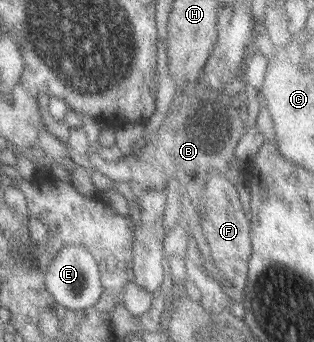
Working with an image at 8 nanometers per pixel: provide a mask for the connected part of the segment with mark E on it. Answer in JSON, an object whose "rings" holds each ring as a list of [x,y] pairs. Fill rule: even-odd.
{"rings":[[[66,245],[57,252],[52,261],[40,273],[45,291],[53,301],[70,310],[72,313],[92,308],[96,299],[100,296],[100,279],[98,267],[86,248],[76,245]]]}

